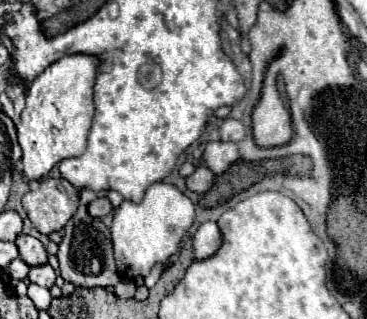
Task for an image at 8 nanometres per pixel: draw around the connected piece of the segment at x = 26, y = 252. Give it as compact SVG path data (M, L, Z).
M20 234L18 240L16 240L16 246L20 250L20 258L28 264L28 266L40 266L40 264L46 264L46 250L42 246L42 242L34 236L28 236L28 234Z

